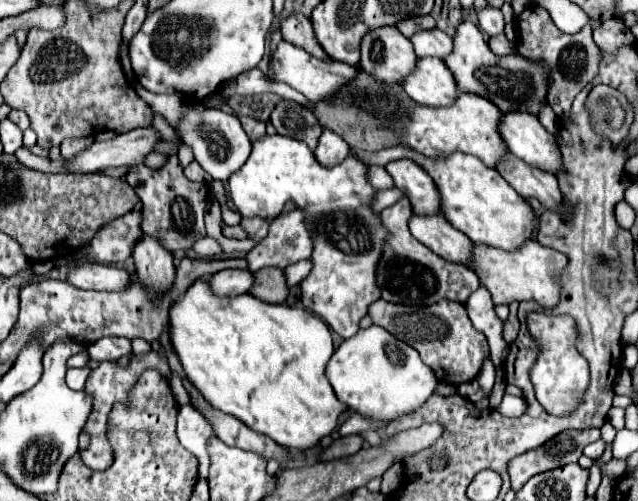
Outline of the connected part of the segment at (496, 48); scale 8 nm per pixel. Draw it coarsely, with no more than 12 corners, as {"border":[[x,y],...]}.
{"border":[[497,34],[489,46],[499,56],[515,52],[515,44]]}

